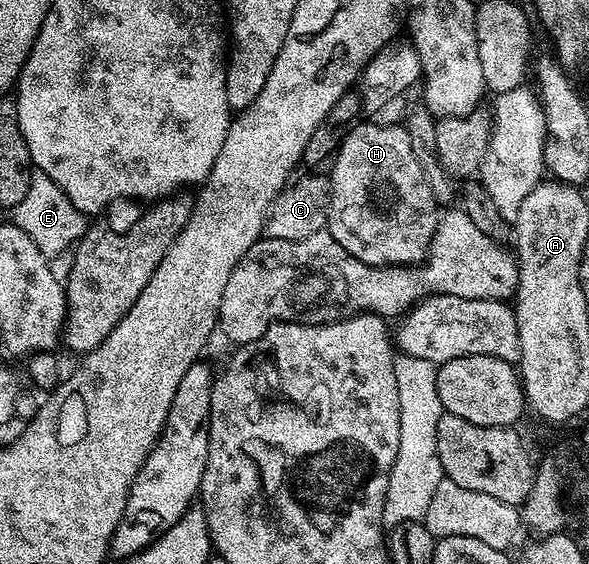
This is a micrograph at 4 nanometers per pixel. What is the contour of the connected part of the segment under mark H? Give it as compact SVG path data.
M366 120L352 125L343 136L329 177L331 210L327 214L325 229L341 248L345 248L345 252L370 266L413 266L426 258L435 234L437 203L433 192L429 192L421 164L417 164L417 156L413 156L413 144L406 125L378 126Z

